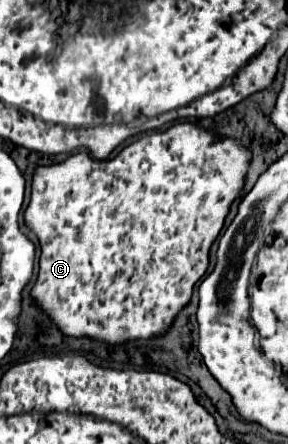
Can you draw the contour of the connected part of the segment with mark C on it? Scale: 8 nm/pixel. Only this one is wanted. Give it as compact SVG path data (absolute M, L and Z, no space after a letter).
M189 122L175 124L167 130L147 134L127 148L123 148L115 158L111 160L95 160L85 152L69 156L65 162L53 164L53 166L41 166L33 174L33 192L31 202L25 210L25 222L27 226L37 234L41 244L41 258L39 258L39 276L31 290L31 296L37 300L37 304L43 308L45 314L51 316L51 320L61 328L63 334L69 336L91 336L105 340L109 344L121 344L133 338L151 338L159 336L171 326L179 310L191 300L191 292L195 282L205 274L209 266L209 248L213 240L219 236L225 216L229 212L231 202L237 198L239 190L243 188L243 176L247 174L247 152L239 148L233 140L219 140L211 136L211 132L203 132L203 128L197 128Z

